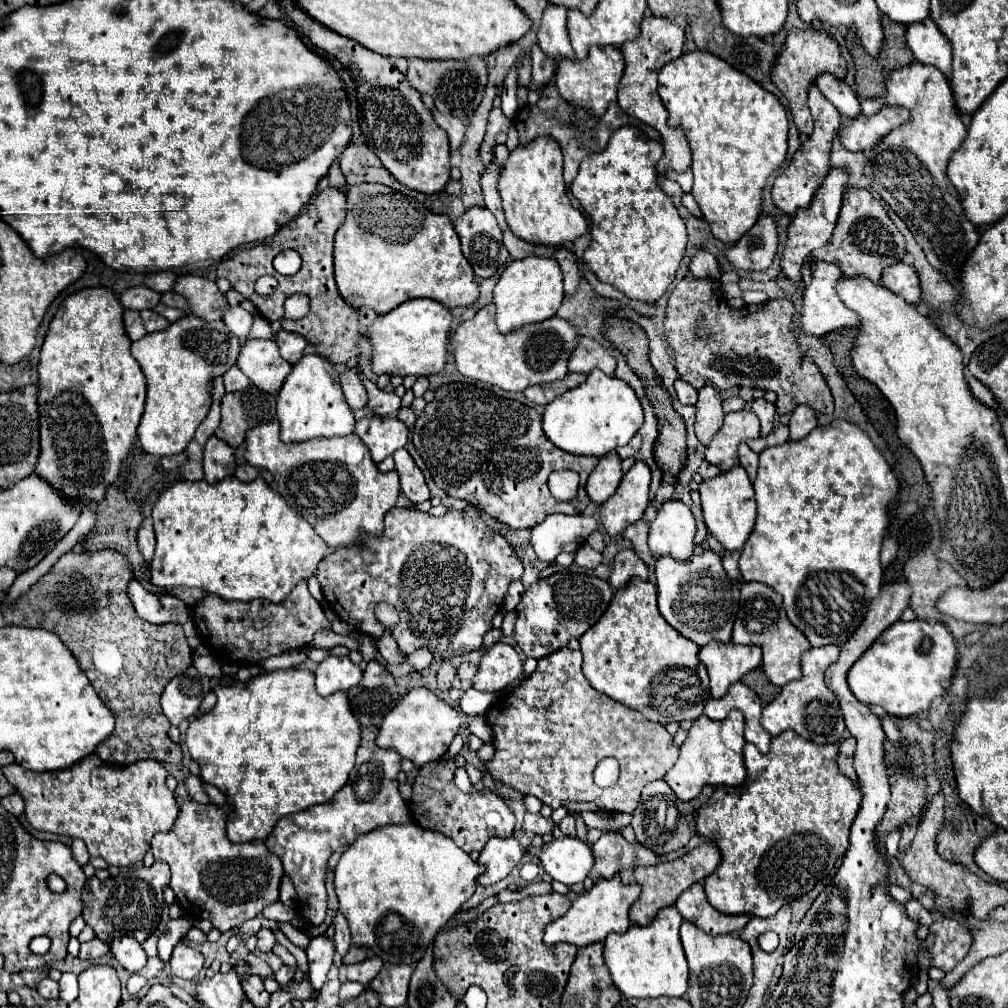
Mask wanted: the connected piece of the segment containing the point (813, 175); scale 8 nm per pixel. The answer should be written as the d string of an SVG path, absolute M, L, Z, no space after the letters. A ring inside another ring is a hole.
M813 83L807 95L807 105L809 111L813 115L813 133L803 139L801 147L795 151L789 167L775 179L771 195L773 195L773 203L787 215L793 215L799 207L807 207L819 187L819 183L823 183L823 179L829 173L829 153L831 153L831 141L837 137L837 131L841 127L841 115L835 109L835 105L831 105L825 95L817 89L817 85Z

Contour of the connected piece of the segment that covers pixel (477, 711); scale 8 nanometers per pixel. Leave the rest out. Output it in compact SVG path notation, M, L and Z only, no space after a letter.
M467 689L459 701L461 711L467 715L485 715L487 709L493 705L495 695L493 693L479 693L477 689Z

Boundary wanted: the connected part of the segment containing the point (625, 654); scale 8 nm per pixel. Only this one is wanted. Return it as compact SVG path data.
M631 579L605 611L605 617L579 637L583 653L583 675L591 687L615 701L643 713L645 719L667 725L695 721L705 707L709 693L707 669L697 661L699 647L675 629L665 625L657 613L655 585Z

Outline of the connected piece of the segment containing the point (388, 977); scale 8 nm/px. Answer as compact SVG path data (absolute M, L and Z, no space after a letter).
M383 965L381 973L369 983L369 989L379 995L381 1005L401 1007L407 1001L407 989L413 969L413 965Z

